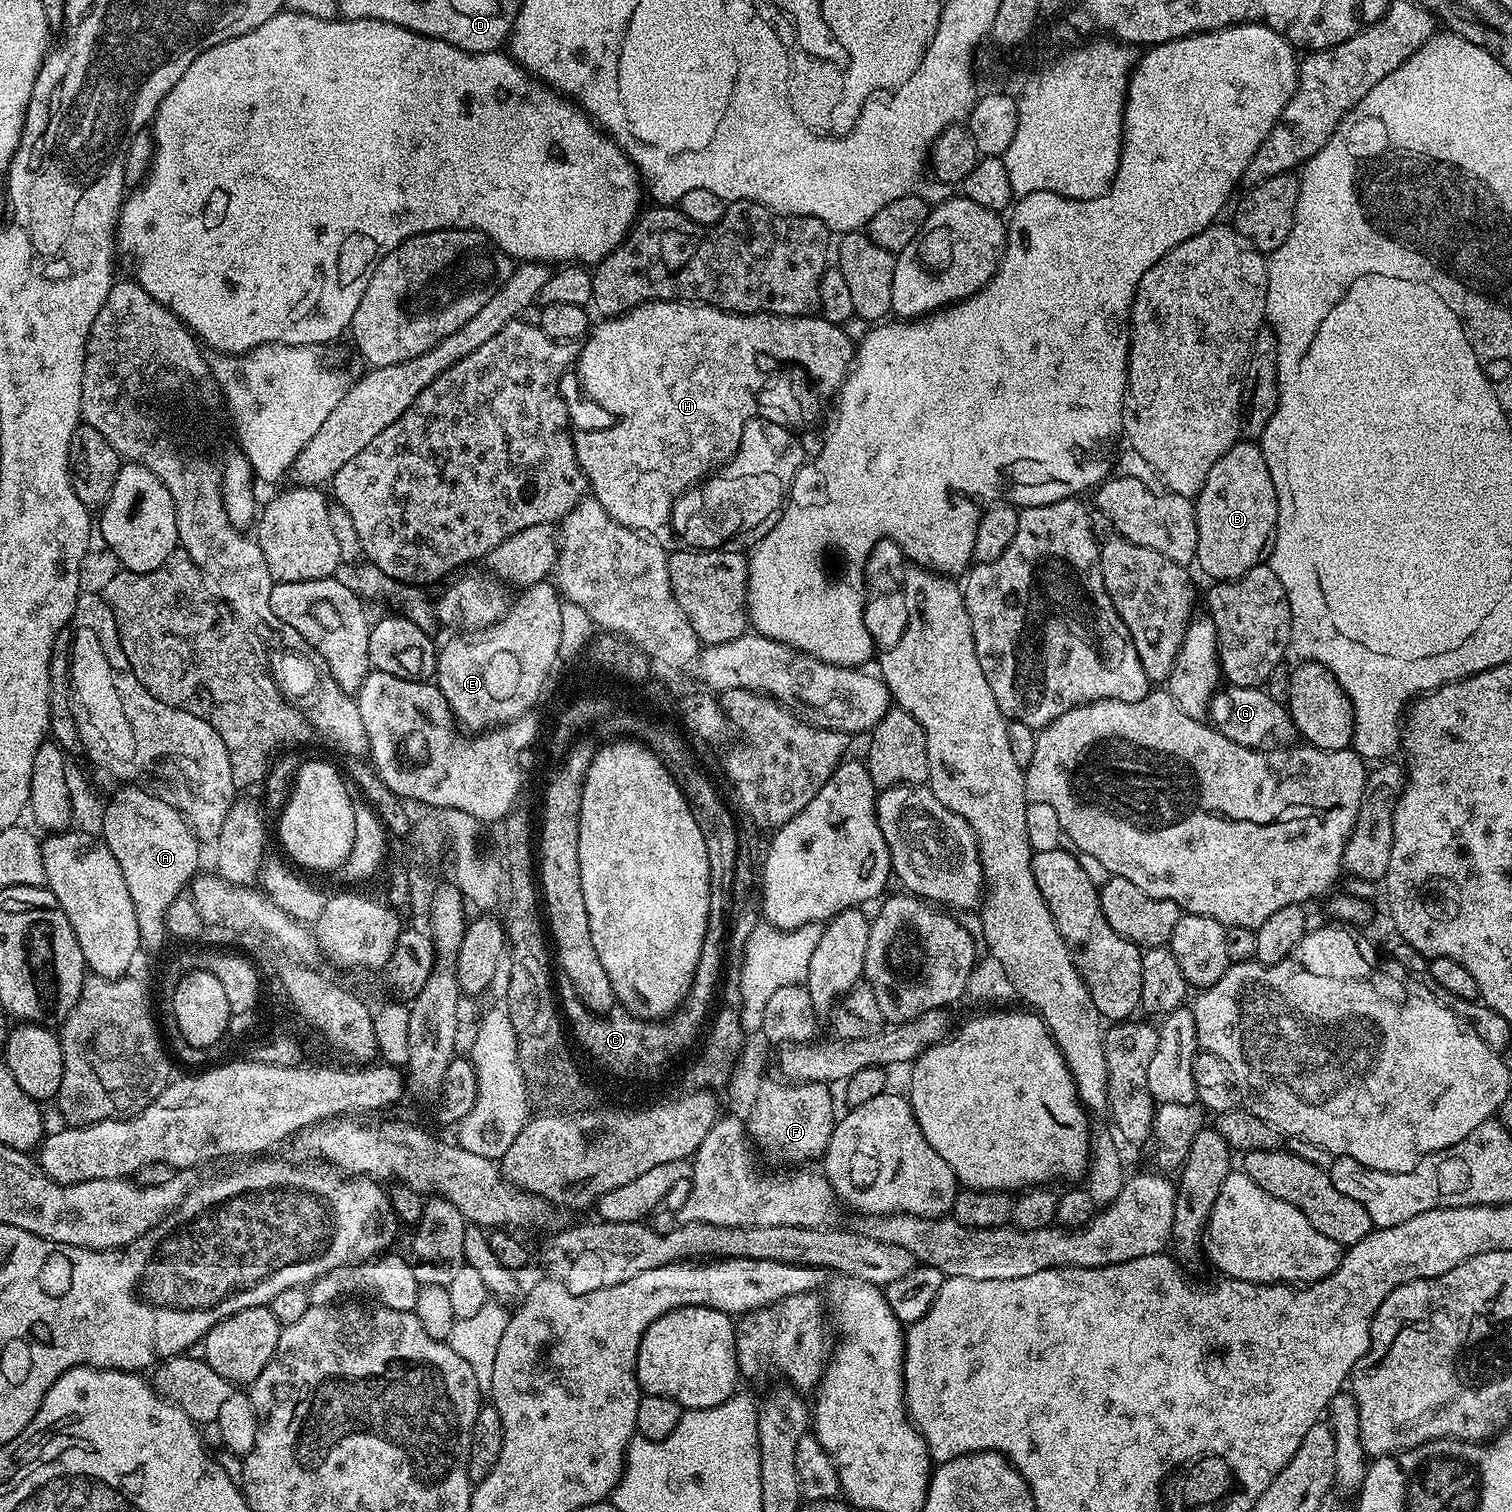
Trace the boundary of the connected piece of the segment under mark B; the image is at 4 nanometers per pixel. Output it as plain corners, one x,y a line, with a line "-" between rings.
1244,438
1230,446
1210,466
1210,474
1206,474
1206,482
1194,503
1198,522
1195,563
1200,564
1209,581
1237,580
1271,553
1276,541
1278,498
1259,443

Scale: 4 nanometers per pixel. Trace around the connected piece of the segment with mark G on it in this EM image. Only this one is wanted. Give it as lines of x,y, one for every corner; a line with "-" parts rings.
1221,686
1208,703
1207,719
1213,728
1218,729
1226,738
1238,742
1238,746
1267,749
1272,746
1288,746
1297,735
1292,715
1287,707
1270,698
1263,687

